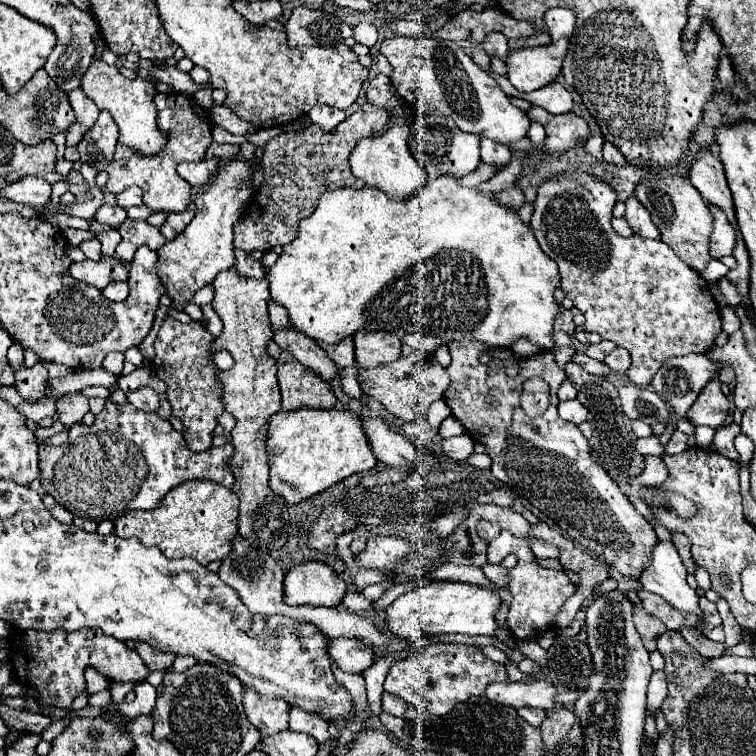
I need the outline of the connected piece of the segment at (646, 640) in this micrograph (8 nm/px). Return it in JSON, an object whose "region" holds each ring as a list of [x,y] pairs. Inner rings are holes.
{"region":[[[641,604],[633,612],[633,622],[635,622],[635,628],[637,628],[637,632],[639,632],[641,640],[643,640],[643,646],[647,648],[647,652],[655,652],[657,650],[657,638],[667,630],[665,624],[655,620],[647,612],[643,612]]]}

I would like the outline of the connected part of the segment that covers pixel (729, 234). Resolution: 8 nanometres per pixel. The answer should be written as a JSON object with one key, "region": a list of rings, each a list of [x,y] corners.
{"region":[[[709,206],[715,222],[713,222],[713,234],[711,234],[711,242],[709,242],[709,250],[713,258],[723,258],[723,256],[731,256],[733,248],[735,248],[735,230],[731,228],[731,224],[727,222],[725,214],[719,208]]]}

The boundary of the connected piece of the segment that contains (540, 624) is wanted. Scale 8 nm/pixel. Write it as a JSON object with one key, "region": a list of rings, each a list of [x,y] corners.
{"region":[[[503,530],[499,536],[507,538],[505,546],[513,546],[511,554],[517,556],[517,564],[513,568],[509,568],[509,572],[507,572],[507,576],[509,576],[507,588],[513,594],[513,602],[511,602],[509,616],[506,619],[507,626],[509,626],[513,638],[537,638],[541,632],[555,626],[555,616],[561,612],[563,602],[575,594],[575,584],[569,580],[567,572],[539,566],[533,558],[529,540],[515,538],[507,530]]]}

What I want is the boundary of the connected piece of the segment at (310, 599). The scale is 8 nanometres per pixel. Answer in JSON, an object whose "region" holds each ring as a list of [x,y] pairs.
{"region":[[[305,562],[291,568],[285,576],[285,602],[291,606],[339,606],[347,584],[323,562]]]}

